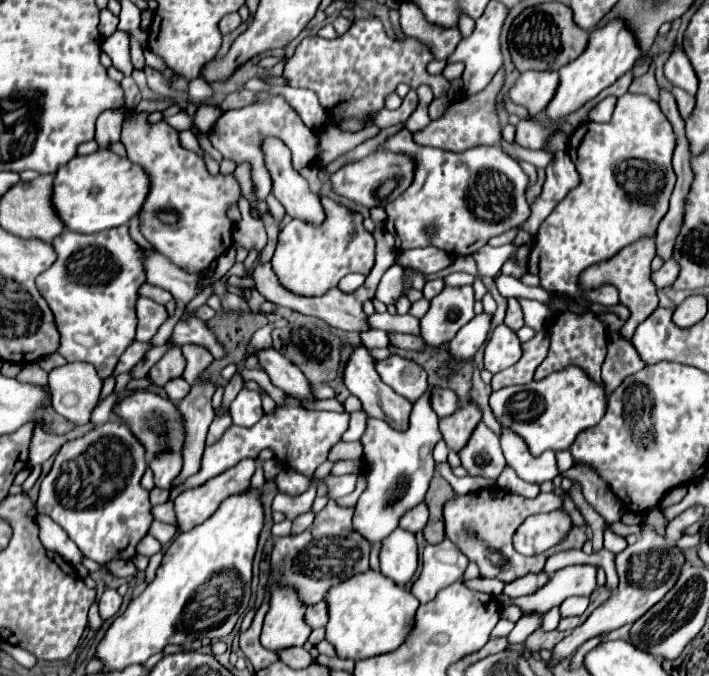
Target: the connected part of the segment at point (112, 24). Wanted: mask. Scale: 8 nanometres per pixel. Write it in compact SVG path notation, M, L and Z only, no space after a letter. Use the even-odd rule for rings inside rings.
M108 8L100 10L100 32L102 36L110 36L118 28L118 16L114 16Z

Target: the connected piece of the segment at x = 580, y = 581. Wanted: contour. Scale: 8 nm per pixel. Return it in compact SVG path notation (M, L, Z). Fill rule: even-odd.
M590 564L562 568L554 572L548 584L542 586L536 594L507 599L506 604L520 606L524 614L546 614L552 606L560 606L568 596L590 596L596 590L596 570L598 566Z

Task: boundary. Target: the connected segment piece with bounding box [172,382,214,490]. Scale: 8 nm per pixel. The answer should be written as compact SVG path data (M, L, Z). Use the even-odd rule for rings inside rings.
M198 382L192 386L188 398L184 398L178 406L184 422L184 444L182 444L184 464L180 474L172 482L172 490L200 470L200 460L206 446L206 432L214 418L214 410L210 404L212 394L214 394L214 384Z

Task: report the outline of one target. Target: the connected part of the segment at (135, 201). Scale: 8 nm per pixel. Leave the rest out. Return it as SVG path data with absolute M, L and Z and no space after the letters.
M98 150L92 156L76 156L60 166L52 186L52 206L66 230L94 234L100 230L128 224L140 212L148 194L148 174L128 158L120 158L110 150Z

